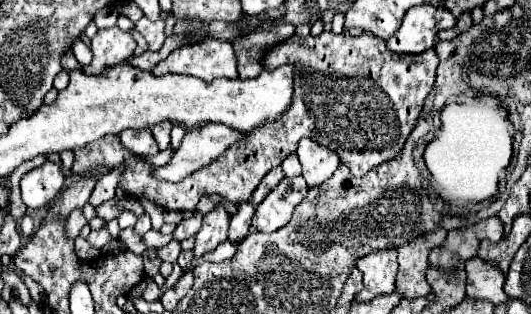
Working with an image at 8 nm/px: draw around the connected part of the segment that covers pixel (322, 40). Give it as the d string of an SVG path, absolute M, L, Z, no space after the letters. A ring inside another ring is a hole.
M323 31L317 37L305 37L305 39L291 37L291 41L279 43L277 47L273 47L265 55L263 63L265 63L265 69L275 69L275 67L285 65L285 63L297 65L293 105L291 105L289 113L285 113L285 117L281 117L281 121L277 121L273 125L261 125L261 129L255 129L253 133L247 133L245 141L239 141L237 145L231 145L221 157L217 157L215 161L211 161L203 169L191 173L183 181L169 183L169 181L157 179L153 175L155 167L149 165L143 157L131 155L121 145L119 137L103 137L101 141L95 141L93 145L87 145L85 149L77 149L71 173L73 175L83 175L83 173L87 173L91 169L103 169L103 171L109 173L109 171L117 169L119 165L125 165L125 169L121 173L121 179L119 179L119 187L123 187L123 191L127 195L145 197L145 199L153 201L157 207L163 207L165 211L193 211L195 205L199 203L199 199L203 195L211 195L211 193L225 197L233 205L239 205L243 201L249 201L249 197L255 191L255 187L259 185L259 181L273 167L279 167L281 161L289 153L297 151L299 139L309 137L309 139L329 147L331 151L335 151L341 157L341 163L347 165L355 177L363 177L373 167L377 167L377 165L381 165L381 163L385 163L385 161L389 161L389 159L393 159L393 157L397 157L401 153L401 149L403 149L409 133L415 127L415 121L417 121L419 113L421 113L423 101L429 95L429 91L433 89L435 69L439 65L439 57L437 57L437 53L433 49L429 49L427 53L419 53L419 55L391 53L385 47L385 41L381 41L373 33L363 33L359 37L351 37L347 33L335 35L331 31Z

